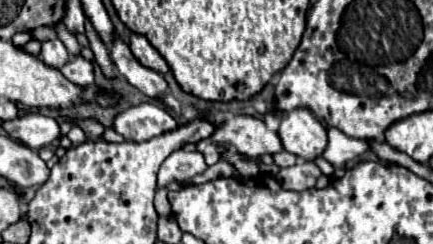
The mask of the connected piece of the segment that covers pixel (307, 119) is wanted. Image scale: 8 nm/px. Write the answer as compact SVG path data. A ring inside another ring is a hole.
M307 109L285 113L277 133L283 149L303 161L315 161L327 147L325 127Z

